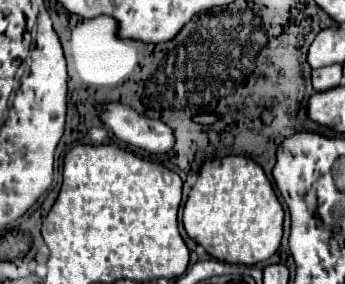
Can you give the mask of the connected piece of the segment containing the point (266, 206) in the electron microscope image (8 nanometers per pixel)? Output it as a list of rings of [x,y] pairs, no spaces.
[[[227,155],[201,165],[183,207],[183,227],[203,249],[225,263],[255,265],[269,259],[281,243],[283,207],[265,171],[243,155]]]

